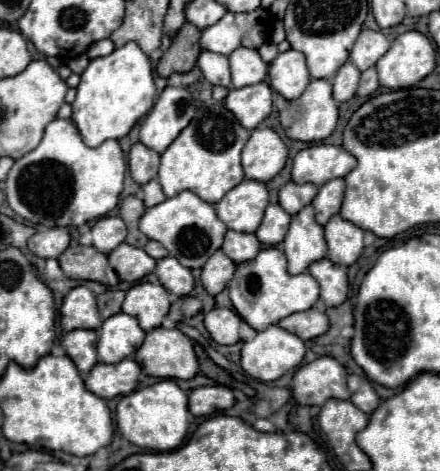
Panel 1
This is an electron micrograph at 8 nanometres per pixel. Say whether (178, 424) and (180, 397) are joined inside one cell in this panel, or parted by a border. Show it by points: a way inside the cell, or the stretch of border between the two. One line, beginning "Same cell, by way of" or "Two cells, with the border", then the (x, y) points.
Same cell, by way of (178, 411)

